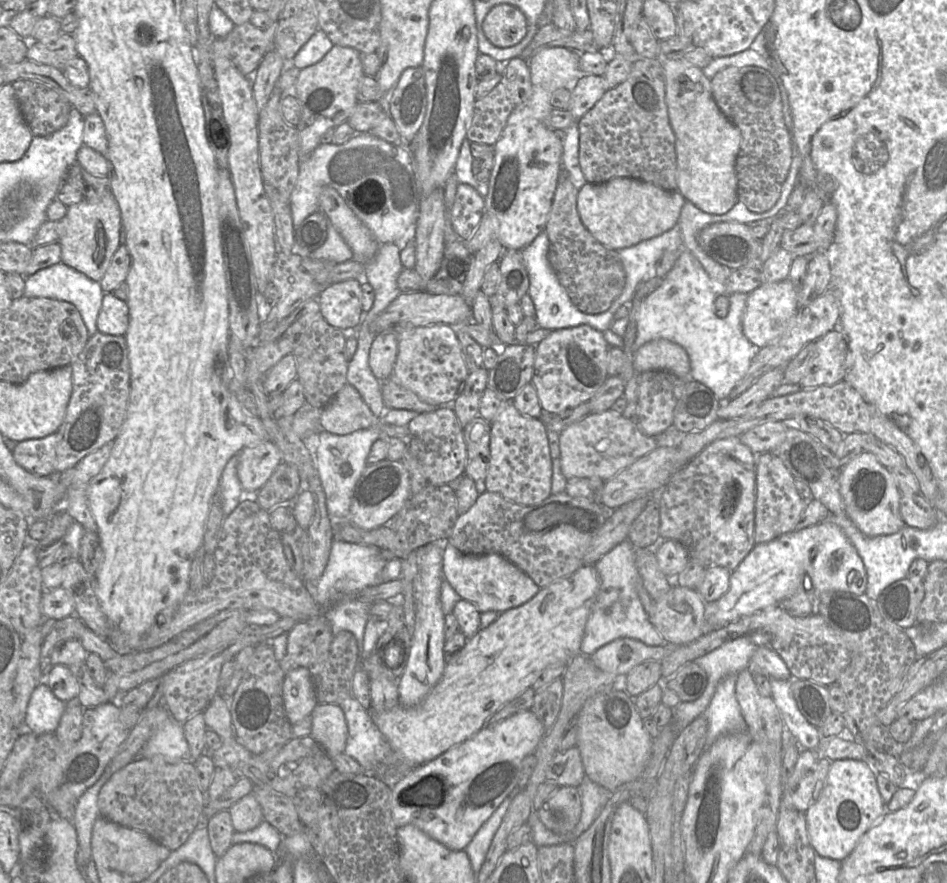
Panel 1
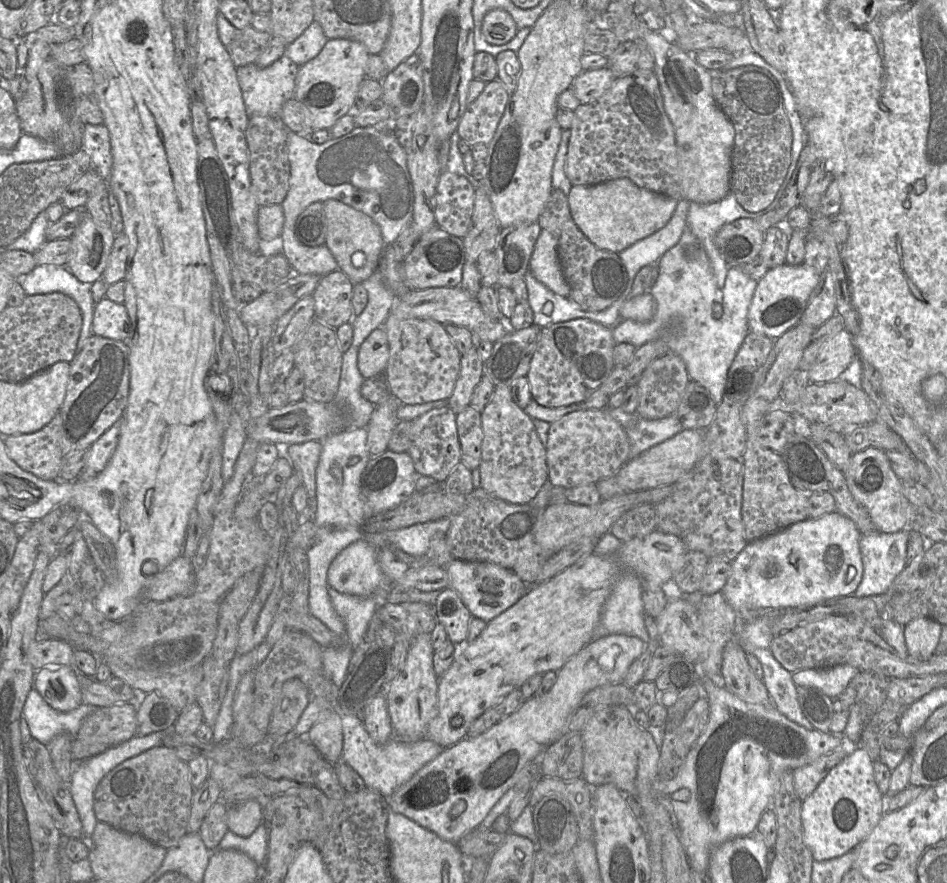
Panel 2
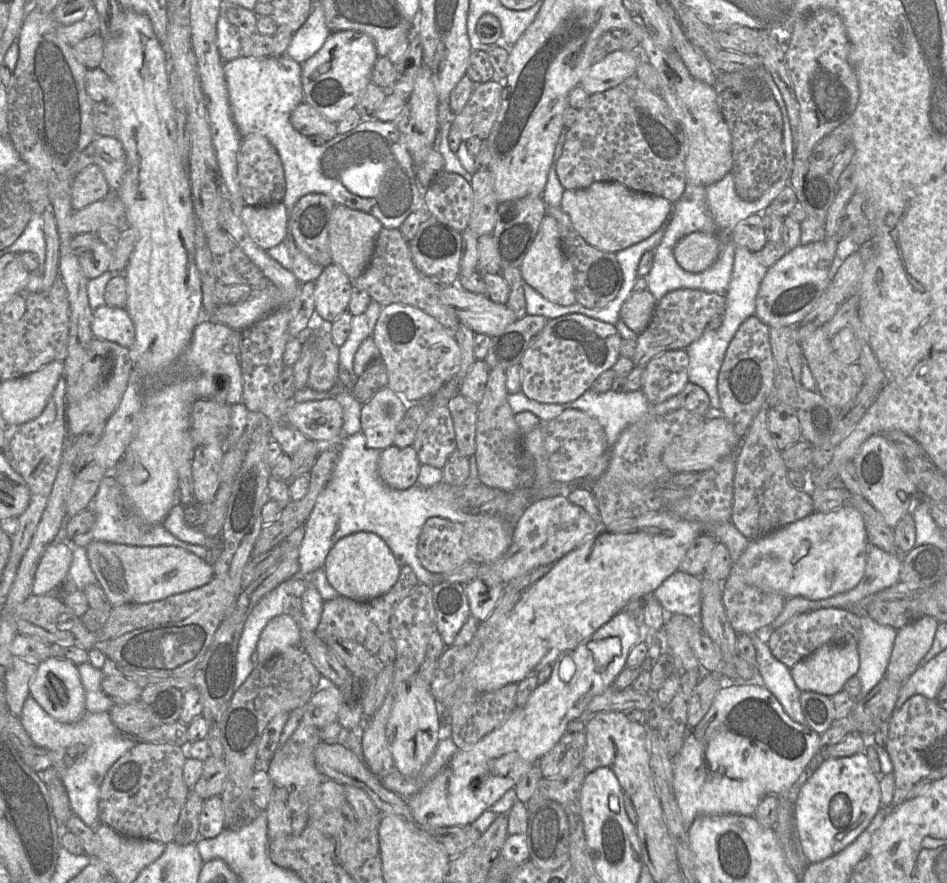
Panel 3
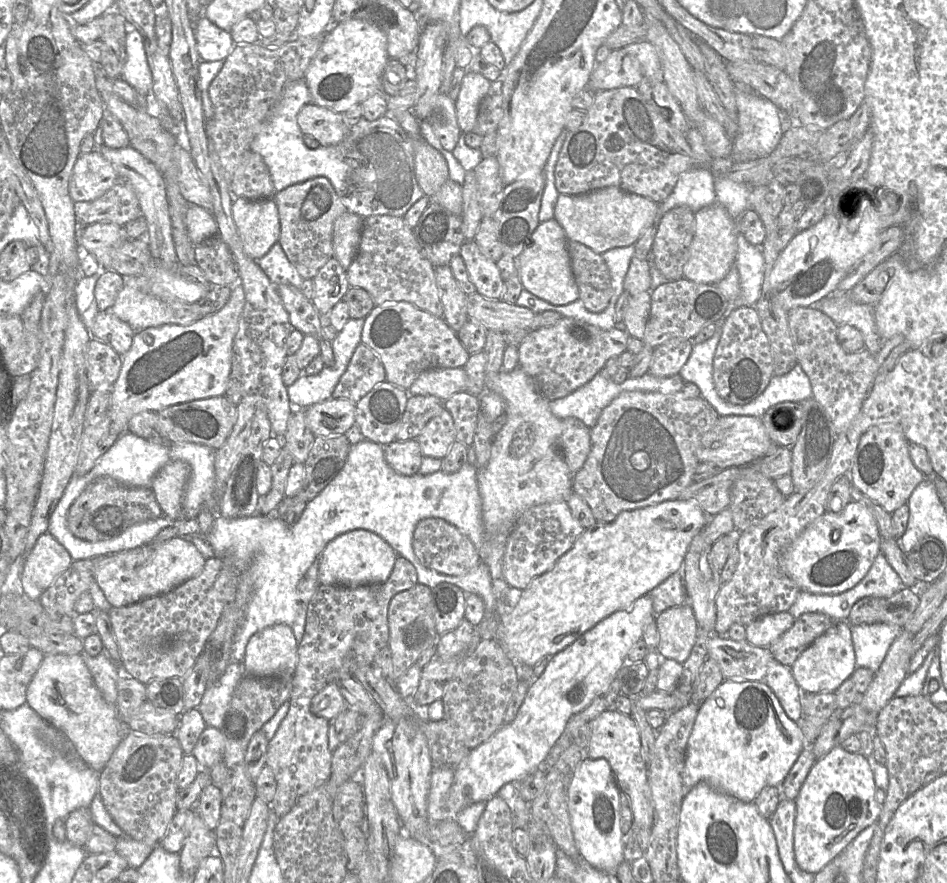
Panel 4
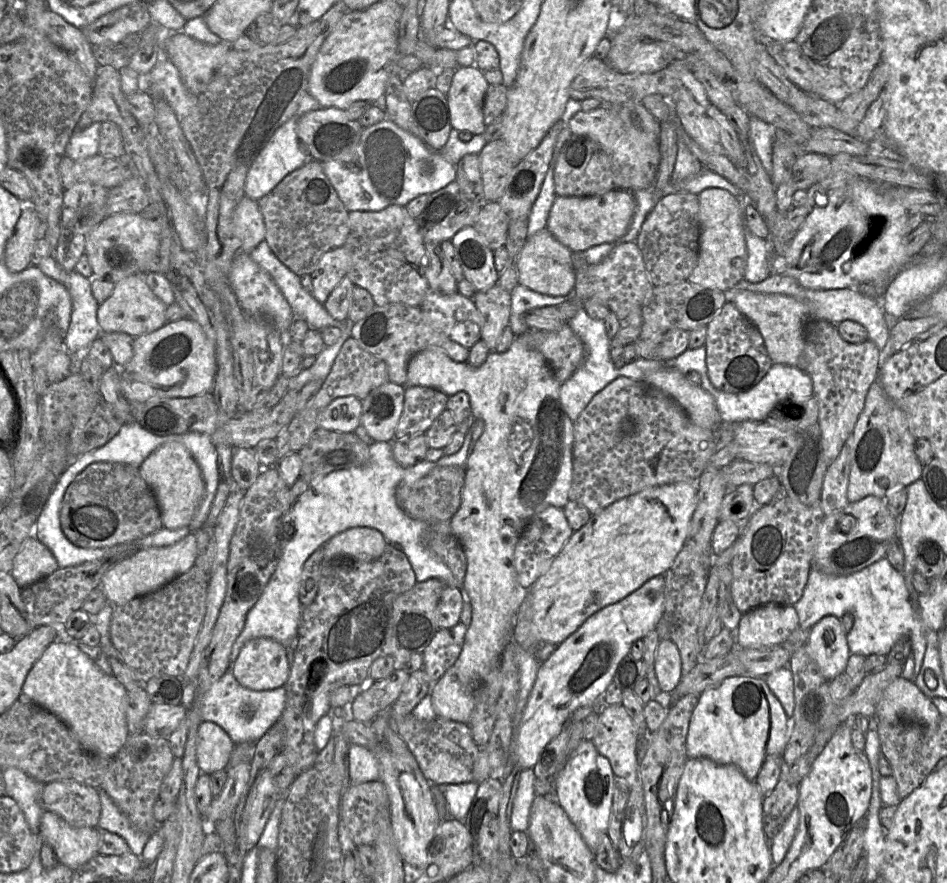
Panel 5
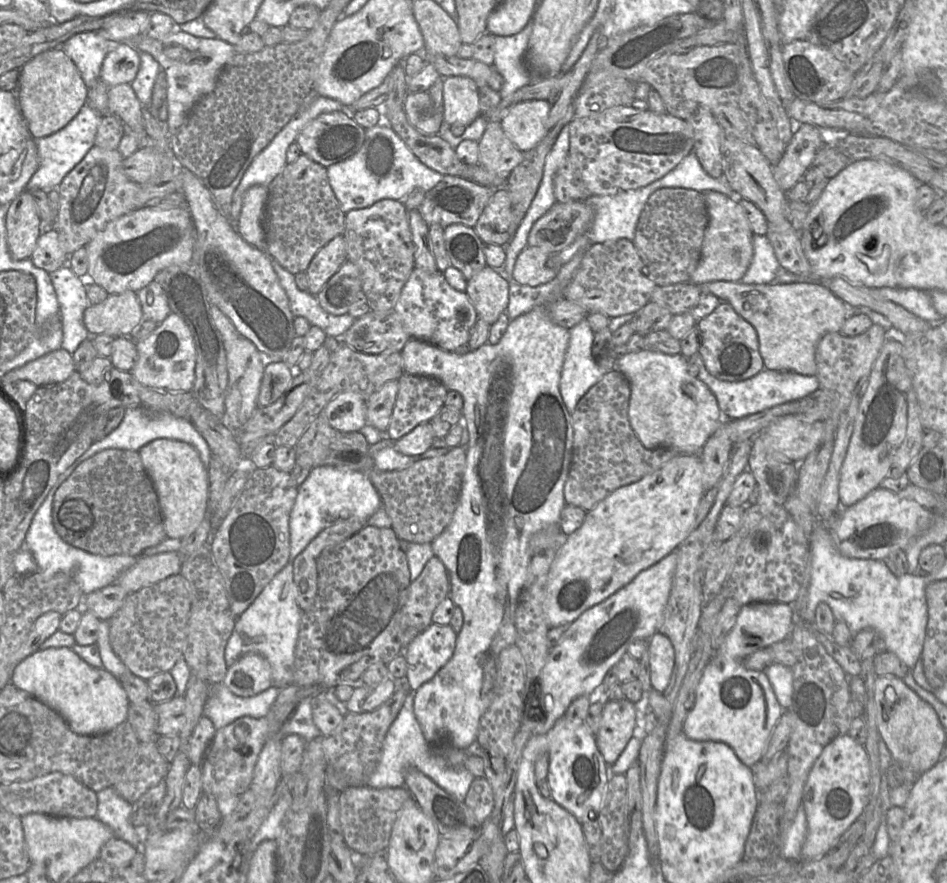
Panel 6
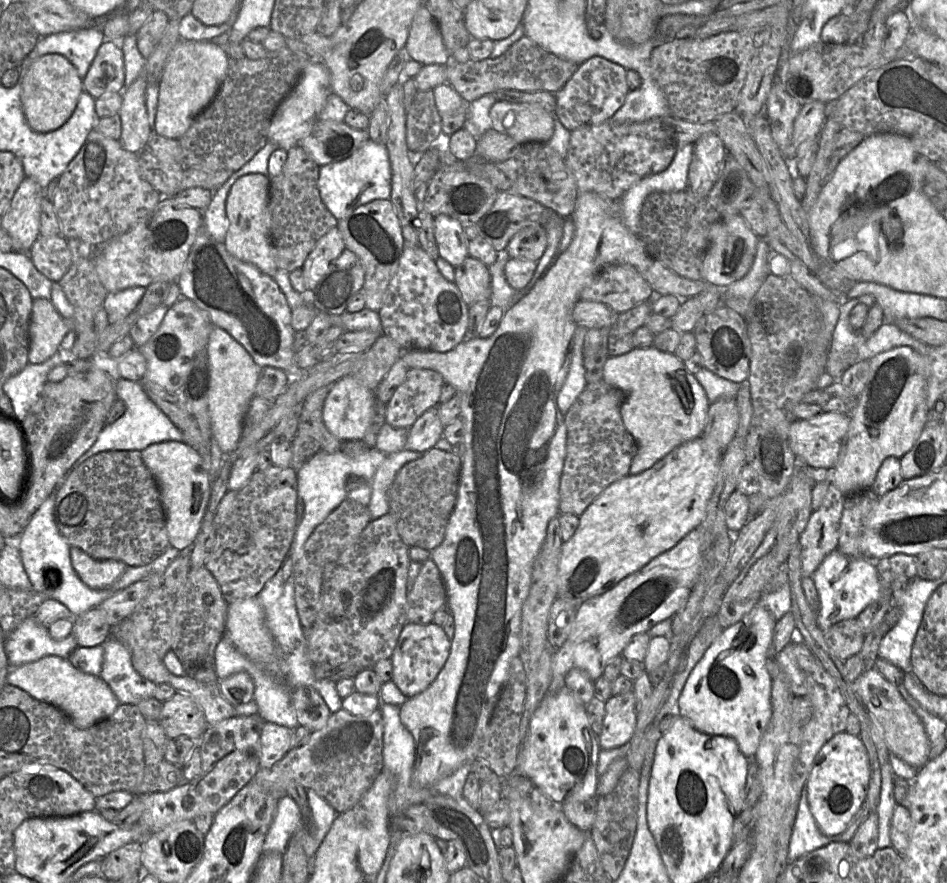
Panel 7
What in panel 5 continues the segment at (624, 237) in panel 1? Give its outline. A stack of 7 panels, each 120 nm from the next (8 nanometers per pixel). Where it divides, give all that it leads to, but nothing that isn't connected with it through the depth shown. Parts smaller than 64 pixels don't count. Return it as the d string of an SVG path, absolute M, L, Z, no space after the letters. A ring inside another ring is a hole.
M625 190L589 197L556 196L545 229L572 252L584 252L596 245L619 243L628 231L635 206L633 193Z

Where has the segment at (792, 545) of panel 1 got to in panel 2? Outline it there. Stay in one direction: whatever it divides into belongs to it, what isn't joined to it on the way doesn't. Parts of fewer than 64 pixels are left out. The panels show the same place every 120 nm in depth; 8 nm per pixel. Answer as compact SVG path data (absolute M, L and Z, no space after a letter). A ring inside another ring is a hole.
M834 511L748 541L732 561L731 573L722 589L725 599L737 614L751 614L813 606L851 596L863 576L860 536L851 519Z

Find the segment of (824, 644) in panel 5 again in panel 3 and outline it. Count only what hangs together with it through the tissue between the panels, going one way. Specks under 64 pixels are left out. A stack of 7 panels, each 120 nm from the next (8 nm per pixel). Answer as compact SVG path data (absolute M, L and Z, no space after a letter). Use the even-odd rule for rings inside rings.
M856 642L820 647L791 668L792 678L801 692L811 691L832 697L843 690L845 683L857 675L860 660Z

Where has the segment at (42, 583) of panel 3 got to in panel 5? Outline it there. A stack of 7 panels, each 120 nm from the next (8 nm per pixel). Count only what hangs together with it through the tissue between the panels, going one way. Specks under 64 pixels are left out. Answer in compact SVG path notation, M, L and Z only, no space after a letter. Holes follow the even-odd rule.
M33 535L22 544L14 558L11 575L23 589L59 569L52 552Z

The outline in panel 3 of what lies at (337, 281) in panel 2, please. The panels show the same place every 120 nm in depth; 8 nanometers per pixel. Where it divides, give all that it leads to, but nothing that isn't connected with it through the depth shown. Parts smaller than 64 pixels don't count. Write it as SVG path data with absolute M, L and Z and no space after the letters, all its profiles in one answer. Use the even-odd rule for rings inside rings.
M332 262L326 266L315 281L316 318L330 324L348 310L352 287L352 280L338 265Z

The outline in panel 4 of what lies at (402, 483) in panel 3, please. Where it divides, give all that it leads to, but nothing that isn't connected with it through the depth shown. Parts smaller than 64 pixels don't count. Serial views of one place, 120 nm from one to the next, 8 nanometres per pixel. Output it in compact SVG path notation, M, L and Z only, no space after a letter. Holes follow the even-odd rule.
M417 439L398 441L385 446L385 459L392 469L405 476L419 473L423 454Z

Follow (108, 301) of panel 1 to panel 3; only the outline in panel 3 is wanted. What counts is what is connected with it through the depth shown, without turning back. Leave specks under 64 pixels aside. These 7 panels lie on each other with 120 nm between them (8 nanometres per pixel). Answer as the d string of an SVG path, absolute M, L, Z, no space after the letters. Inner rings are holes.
M103 305L93 311L91 330L97 339L114 342L130 349L135 341L135 327L126 309Z

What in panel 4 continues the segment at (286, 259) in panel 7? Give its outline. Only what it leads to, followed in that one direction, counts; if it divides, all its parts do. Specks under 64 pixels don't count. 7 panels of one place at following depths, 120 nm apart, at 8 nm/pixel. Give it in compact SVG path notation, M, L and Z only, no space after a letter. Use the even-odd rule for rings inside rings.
M315 177L288 186L276 192L272 199L277 205L280 221L278 243L300 276L313 279L319 269L333 257L334 223L347 212L346 207L325 177Z

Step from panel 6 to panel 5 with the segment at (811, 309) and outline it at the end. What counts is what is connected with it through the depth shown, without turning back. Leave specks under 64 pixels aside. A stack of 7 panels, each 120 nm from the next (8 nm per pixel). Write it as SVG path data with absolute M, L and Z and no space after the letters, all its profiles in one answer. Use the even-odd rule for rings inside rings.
M737 287L724 292L727 302L733 303L759 329L774 364L785 364L806 371L805 326L811 317L803 302L786 295L762 294Z

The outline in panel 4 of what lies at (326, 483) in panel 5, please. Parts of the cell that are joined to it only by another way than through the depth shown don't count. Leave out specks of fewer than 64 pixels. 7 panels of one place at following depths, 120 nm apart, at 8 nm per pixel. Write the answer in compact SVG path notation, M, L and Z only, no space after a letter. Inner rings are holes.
M366 439L352 445L343 468L314 499L306 504L300 519L292 526L288 526L277 517L260 514L235 519L225 518L221 515L214 517L213 528L205 538L213 548L215 557L226 560L238 571L248 570L253 580L253 592L245 620L233 644L233 662L243 666L250 638L255 633L275 624L283 623L292 626L297 643L302 641L306 625L307 604L300 601L297 585L331 540L355 529L365 529L378 534L394 549L397 555L408 559L416 569L418 583L434 588L440 583L448 582L460 587L464 593L477 594L484 601L486 614L495 614L494 609L496 608L500 622L501 617L511 613L515 606L515 596L520 591L511 589L502 574L502 559L509 533L489 534L485 529L482 519L482 499L477 481L477 466L466 462L455 473L445 473L439 470L429 475L417 473L405 476L397 473L389 465L382 465L380 462L385 461L382 460L380 452L380 444ZM426 518L441 518L457 527L475 545L481 561L463 575L443 574L421 564L413 550L413 535L416 525Z

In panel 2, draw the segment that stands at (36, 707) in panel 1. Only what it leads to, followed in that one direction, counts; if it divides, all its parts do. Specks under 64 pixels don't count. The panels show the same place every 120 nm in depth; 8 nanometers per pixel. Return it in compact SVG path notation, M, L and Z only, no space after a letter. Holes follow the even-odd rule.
M32 687L23 707L23 717L32 737L48 745L61 733L68 733L75 737L85 718L96 708L96 706L82 703L72 711L60 712L50 707L40 693Z

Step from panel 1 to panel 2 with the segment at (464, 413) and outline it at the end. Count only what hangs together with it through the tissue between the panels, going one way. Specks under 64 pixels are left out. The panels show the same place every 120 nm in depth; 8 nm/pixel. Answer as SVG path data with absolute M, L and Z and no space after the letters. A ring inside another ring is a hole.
M474 346L461 355L461 368L454 390L448 399L448 406L455 414L470 405L475 387L484 374L484 362Z

